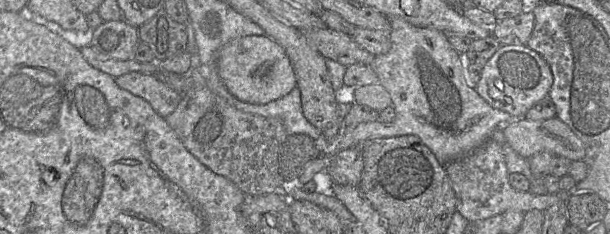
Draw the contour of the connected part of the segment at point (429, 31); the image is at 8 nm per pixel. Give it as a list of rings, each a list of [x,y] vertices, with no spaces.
[[[388,17],[388,20],[390,50],[385,54],[376,55],[369,66],[377,75],[377,84],[382,85],[391,97],[395,119],[388,124],[374,121],[343,128],[341,123],[340,133],[334,140],[327,142],[322,136],[317,139],[321,156],[332,157],[344,149],[357,147],[365,140],[414,135],[432,151],[440,164],[446,166],[482,146],[491,139],[496,128],[502,128],[514,120],[509,113],[490,106],[476,92],[467,79],[463,55],[449,43],[446,33],[434,28],[416,27],[401,17]]]

